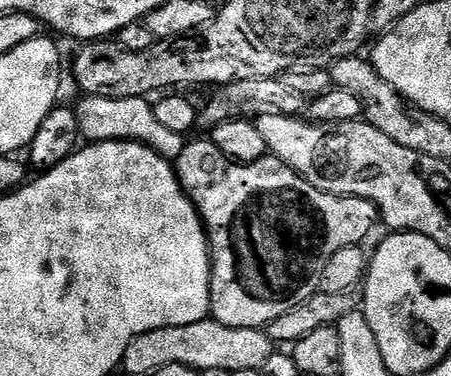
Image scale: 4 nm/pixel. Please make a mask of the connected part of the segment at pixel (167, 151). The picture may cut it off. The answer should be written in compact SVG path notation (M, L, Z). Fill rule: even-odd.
M88 95L79 100L79 103L76 103L76 110L83 140L107 143L112 139L121 139L131 143L143 143L158 155L171 161L178 159L180 153L184 153L188 142L187 136L174 133L172 129L163 125L156 117L154 103L149 98L113 99L112 97Z

